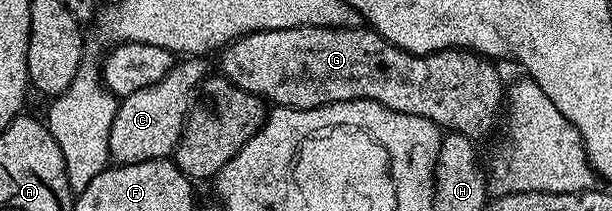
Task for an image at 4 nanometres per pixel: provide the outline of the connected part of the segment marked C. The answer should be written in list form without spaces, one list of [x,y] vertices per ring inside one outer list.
[[[204,57],[184,59],[180,59],[157,83],[141,88],[119,102],[109,134],[110,159],[114,163],[144,163],[145,160],[167,158],[174,153],[191,107],[189,90],[200,87],[209,74]]]

